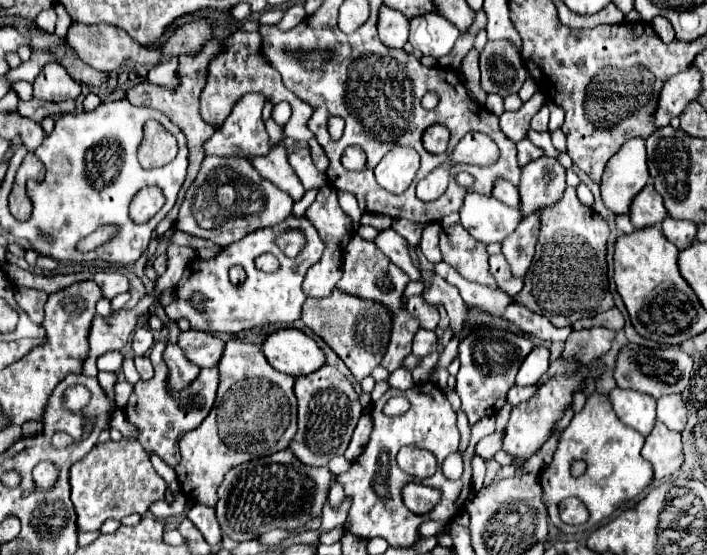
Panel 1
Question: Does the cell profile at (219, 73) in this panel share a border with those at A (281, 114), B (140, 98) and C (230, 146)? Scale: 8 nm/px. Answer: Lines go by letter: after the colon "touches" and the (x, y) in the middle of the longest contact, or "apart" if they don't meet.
A: touches (290, 107)
B: touches (205, 85)
C: touches (238, 100)

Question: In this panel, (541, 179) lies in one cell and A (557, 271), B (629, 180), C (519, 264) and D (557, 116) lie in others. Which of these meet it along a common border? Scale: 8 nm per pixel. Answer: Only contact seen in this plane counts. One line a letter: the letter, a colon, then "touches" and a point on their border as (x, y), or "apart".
A: touches (555, 202)
B: apart
C: touches (531, 212)
D: apart

